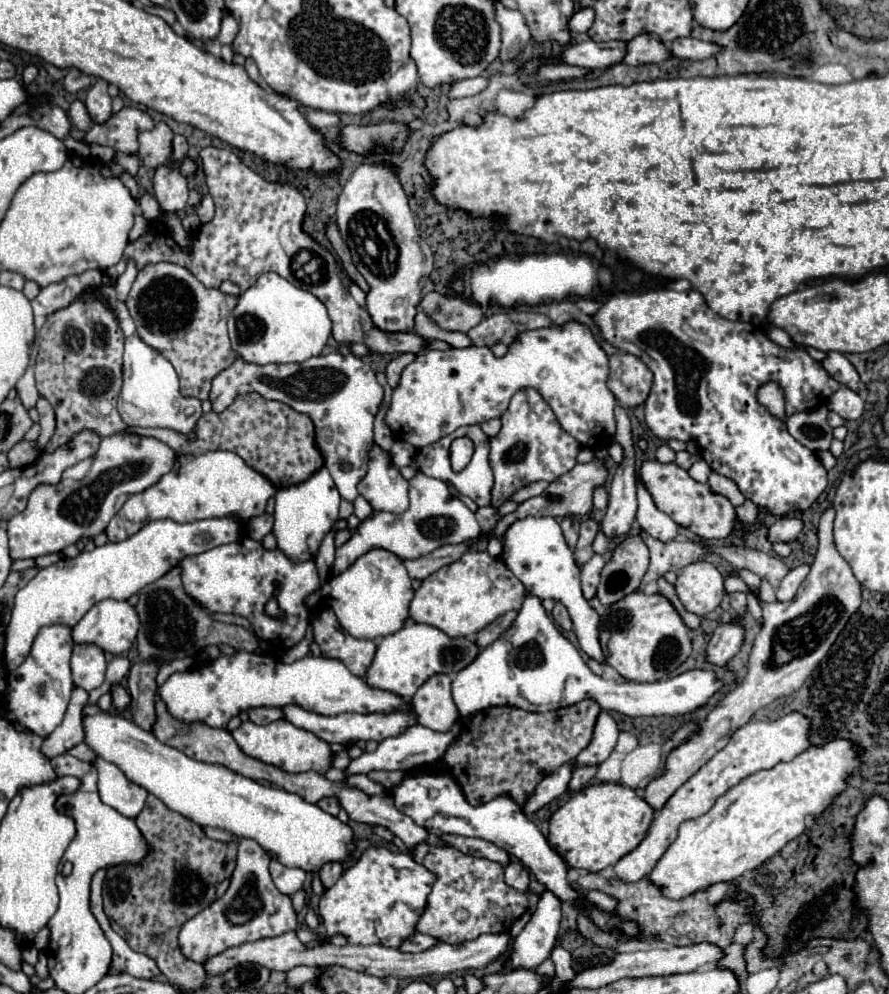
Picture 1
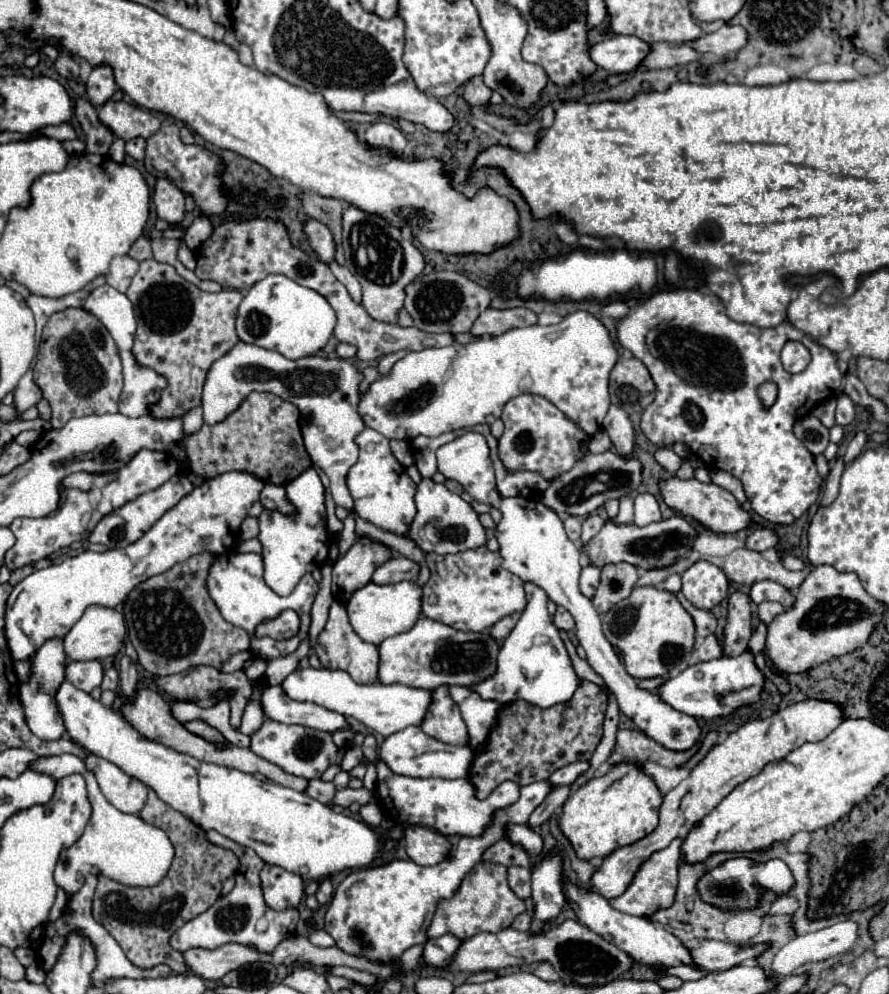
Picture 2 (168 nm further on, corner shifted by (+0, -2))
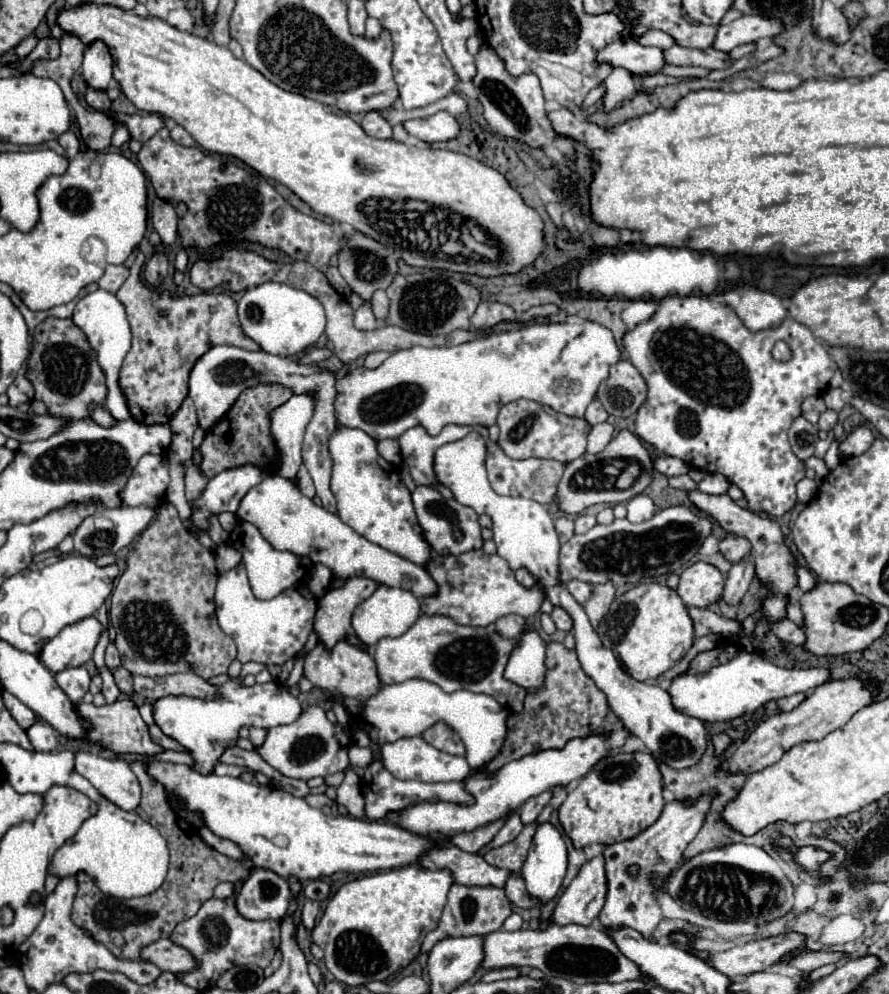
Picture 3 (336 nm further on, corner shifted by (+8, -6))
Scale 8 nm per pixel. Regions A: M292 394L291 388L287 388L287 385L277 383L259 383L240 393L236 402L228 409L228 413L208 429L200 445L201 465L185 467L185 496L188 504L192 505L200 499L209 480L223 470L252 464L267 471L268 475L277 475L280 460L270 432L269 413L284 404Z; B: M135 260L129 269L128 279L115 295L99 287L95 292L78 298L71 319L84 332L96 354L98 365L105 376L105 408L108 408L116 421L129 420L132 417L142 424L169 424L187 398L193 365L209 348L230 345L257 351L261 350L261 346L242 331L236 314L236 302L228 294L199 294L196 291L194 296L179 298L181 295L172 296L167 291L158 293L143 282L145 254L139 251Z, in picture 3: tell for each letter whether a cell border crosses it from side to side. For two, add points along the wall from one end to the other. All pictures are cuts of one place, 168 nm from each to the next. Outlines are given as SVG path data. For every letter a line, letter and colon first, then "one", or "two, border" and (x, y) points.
A: one
B: two, border (115, 295), (123, 306), (130, 328), (130, 347), (119, 369), (118, 385), (131, 416)

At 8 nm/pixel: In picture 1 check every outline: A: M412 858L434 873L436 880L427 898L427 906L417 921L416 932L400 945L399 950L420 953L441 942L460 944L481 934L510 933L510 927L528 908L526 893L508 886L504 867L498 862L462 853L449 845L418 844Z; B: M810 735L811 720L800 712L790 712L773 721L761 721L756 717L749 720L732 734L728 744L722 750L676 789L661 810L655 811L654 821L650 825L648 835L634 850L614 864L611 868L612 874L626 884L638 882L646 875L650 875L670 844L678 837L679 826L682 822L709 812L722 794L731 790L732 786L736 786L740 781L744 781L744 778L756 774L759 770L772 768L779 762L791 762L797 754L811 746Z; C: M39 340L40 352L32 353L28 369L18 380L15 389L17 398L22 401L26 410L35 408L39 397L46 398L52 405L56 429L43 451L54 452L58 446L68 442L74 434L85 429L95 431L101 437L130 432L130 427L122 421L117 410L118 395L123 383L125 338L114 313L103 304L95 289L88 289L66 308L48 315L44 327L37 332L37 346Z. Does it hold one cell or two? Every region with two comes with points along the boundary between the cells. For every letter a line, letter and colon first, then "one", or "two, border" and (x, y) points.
A: two, border (417, 931), (432, 935), (439, 942)
B: one
C: two, border (35, 353), (33, 366), (34, 381), (39, 396)

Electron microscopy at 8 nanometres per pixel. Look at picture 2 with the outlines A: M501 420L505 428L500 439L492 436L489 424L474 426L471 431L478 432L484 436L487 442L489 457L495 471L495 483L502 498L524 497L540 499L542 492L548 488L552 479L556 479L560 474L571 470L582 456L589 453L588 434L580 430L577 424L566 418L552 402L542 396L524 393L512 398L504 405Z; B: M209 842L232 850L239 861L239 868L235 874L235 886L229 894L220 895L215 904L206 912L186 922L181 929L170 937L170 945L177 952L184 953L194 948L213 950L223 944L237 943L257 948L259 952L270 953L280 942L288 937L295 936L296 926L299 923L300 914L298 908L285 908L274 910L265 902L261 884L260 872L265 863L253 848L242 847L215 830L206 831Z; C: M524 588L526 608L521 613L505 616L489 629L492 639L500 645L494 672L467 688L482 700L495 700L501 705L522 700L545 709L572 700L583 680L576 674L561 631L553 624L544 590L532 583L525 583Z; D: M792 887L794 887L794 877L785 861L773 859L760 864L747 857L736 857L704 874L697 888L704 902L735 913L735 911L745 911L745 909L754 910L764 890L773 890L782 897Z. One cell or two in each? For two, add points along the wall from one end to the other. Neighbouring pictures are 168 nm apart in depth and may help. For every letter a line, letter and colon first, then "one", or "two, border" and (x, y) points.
A: two, border (497, 439), (497, 455), (500, 463), (506, 470), (535, 471), (549, 481)
B: one
C: two, border (521, 613), (511, 629), (501, 645)
D: one

